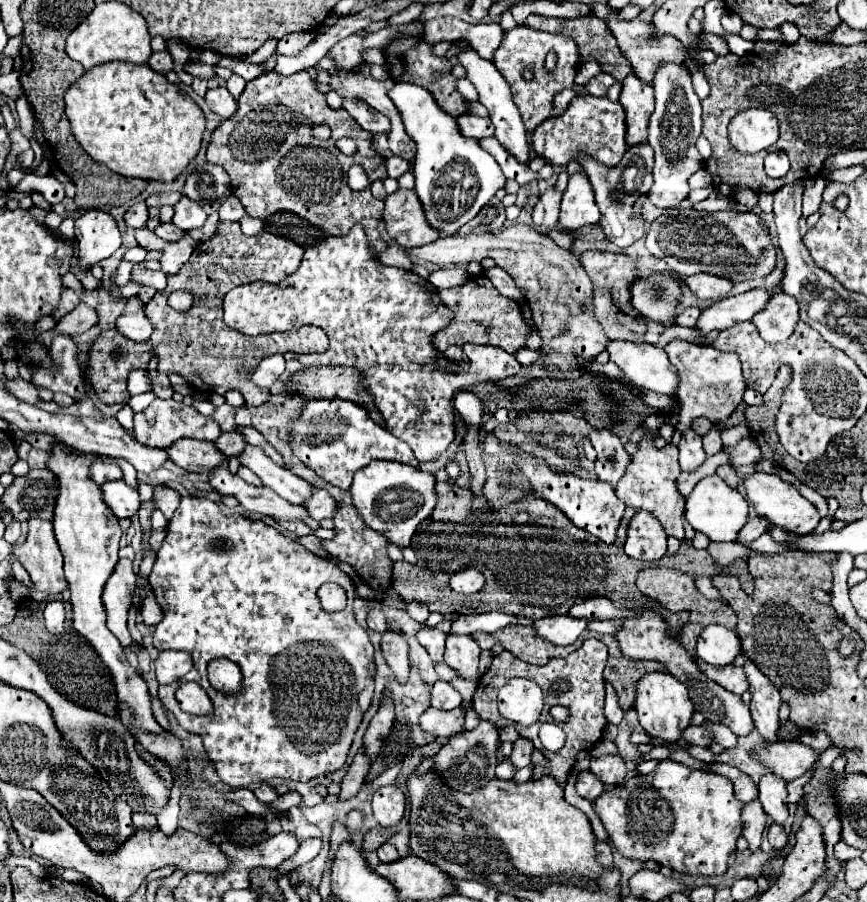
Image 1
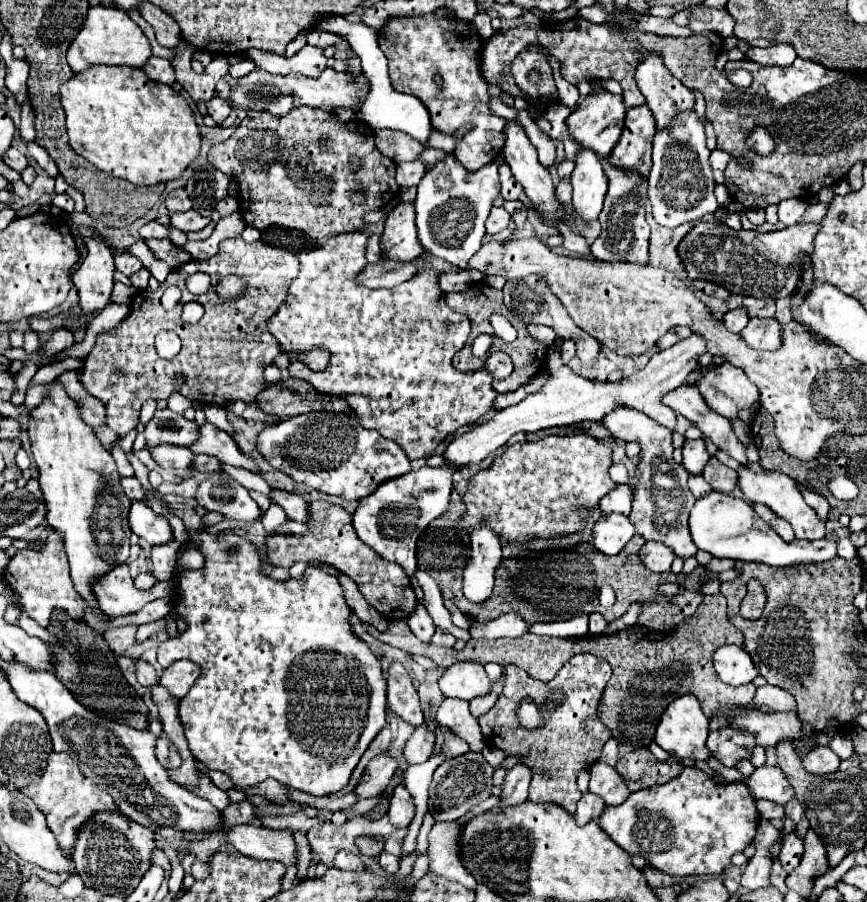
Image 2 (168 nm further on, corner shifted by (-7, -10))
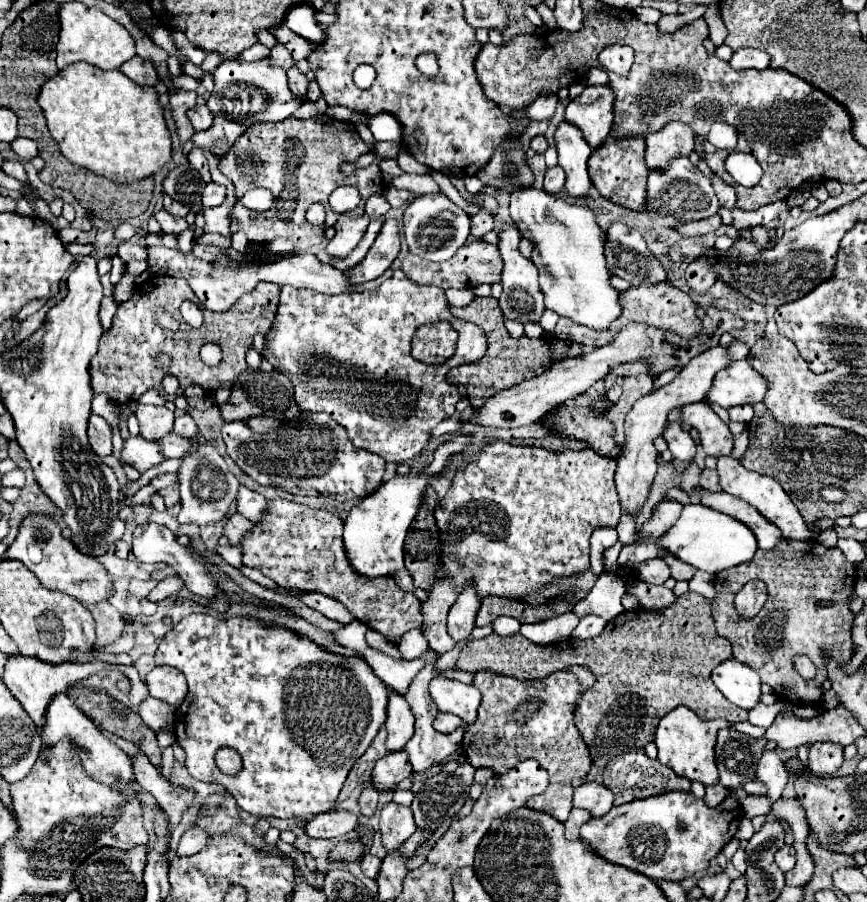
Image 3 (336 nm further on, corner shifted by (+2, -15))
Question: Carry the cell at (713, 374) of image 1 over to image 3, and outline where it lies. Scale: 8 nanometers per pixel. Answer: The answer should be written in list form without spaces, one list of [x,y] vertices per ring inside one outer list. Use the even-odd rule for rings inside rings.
[[[747,358],[731,362],[727,368],[717,372],[713,386],[707,394],[707,402],[715,402],[723,408],[739,406],[739,404],[755,404],[763,402],[767,394],[767,380],[751,368]]]

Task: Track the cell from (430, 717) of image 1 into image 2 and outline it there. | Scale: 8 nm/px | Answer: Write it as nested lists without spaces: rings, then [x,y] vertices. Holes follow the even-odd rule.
[[[420,725],[414,731],[414,735],[408,739],[404,747],[404,757],[408,759],[408,763],[424,763],[428,755],[432,755],[434,743],[436,743],[436,735],[432,735],[432,731]]]

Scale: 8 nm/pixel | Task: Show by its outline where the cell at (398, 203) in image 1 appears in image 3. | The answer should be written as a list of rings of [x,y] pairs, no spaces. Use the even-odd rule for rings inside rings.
[[[385,220],[383,228],[381,228],[379,236],[375,238],[373,246],[369,248],[367,256],[357,266],[347,270],[347,276],[351,276],[351,282],[359,284],[359,282],[379,278],[391,266],[391,262],[397,258],[399,244],[401,244],[399,224],[395,220]]]

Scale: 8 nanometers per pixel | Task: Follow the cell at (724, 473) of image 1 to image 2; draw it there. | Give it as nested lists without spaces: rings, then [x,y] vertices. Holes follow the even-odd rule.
[[[712,457],[708,461],[702,475],[710,483],[710,487],[720,491],[720,493],[732,493],[736,489],[736,483],[738,483],[738,473],[732,471],[730,467],[722,465],[716,457]]]

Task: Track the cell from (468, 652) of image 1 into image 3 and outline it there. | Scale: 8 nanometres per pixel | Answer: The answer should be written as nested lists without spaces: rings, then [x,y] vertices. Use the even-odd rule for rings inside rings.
[[[435,676],[429,684],[429,692],[439,708],[439,712],[449,712],[459,716],[465,724],[473,724],[477,708],[481,704],[481,692],[473,684],[461,684],[443,676]]]

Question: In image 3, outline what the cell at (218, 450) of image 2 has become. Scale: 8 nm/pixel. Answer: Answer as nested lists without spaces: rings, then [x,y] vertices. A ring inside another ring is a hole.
[[[167,434],[163,436],[163,440],[157,440],[159,444],[159,452],[163,452],[163,458],[181,458],[185,456],[187,450],[191,450],[195,444],[191,444],[191,440],[187,438],[179,438],[177,434]]]

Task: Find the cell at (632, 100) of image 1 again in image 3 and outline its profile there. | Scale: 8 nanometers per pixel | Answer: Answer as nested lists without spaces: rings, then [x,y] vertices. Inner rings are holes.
[[[637,136],[633,140],[609,138],[603,146],[593,150],[593,154],[591,154],[591,160],[589,160],[591,184],[599,190],[599,194],[603,198],[611,200],[613,204],[643,212],[645,202],[647,202],[647,174],[649,174],[649,170],[645,168],[643,152],[645,152],[645,138],[643,136]]]

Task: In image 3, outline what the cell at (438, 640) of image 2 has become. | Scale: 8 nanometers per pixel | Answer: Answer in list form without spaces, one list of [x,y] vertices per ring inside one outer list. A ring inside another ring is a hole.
[[[487,440],[487,446],[475,460],[457,468],[451,488],[433,512],[441,538],[439,562],[445,574],[437,576],[423,604],[423,636],[427,638],[429,648],[443,654],[455,646],[445,630],[447,612],[451,610],[451,604],[455,604],[455,588],[461,590],[471,580],[475,580],[475,592],[479,592],[479,598],[501,596],[523,600],[525,594],[531,594],[557,578],[571,578],[585,572],[589,568],[591,532],[601,526],[617,526],[619,522],[619,498],[613,474],[615,460],[603,458],[591,448],[579,452],[549,452],[543,448],[511,446],[503,440]]]

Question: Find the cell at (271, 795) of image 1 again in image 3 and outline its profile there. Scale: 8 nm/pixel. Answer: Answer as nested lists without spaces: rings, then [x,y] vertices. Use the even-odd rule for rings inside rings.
[[[189,828],[177,846],[177,856],[193,856],[195,852],[199,852],[205,844],[207,844],[207,834],[201,828]]]

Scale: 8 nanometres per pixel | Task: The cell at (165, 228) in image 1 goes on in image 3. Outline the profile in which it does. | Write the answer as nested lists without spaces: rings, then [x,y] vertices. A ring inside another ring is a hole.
[[[121,242],[117,248],[117,256],[127,264],[129,260],[145,260],[147,252],[143,246],[139,244],[131,244],[131,242]]]

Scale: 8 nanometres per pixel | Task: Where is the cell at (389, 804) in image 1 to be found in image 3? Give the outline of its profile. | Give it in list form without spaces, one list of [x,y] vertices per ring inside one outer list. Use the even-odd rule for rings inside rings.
[[[395,802],[385,804],[381,808],[379,832],[381,832],[381,842],[387,850],[387,854],[395,852],[415,832],[411,808],[395,804]]]

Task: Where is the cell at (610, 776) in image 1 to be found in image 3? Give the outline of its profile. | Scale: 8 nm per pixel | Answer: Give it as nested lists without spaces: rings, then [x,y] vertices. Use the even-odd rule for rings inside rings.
[[[587,782],[575,788],[573,806],[589,810],[591,816],[605,816],[613,806],[613,792],[609,792],[603,784]]]

